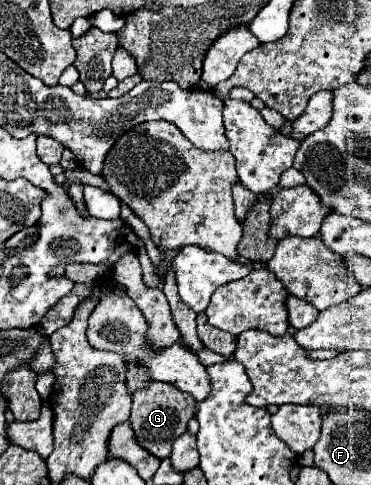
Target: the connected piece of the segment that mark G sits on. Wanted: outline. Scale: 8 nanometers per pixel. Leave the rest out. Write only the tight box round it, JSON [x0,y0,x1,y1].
[131,381,195,459]

